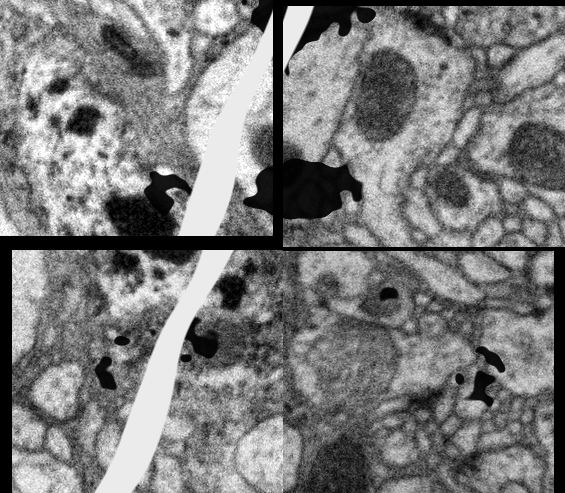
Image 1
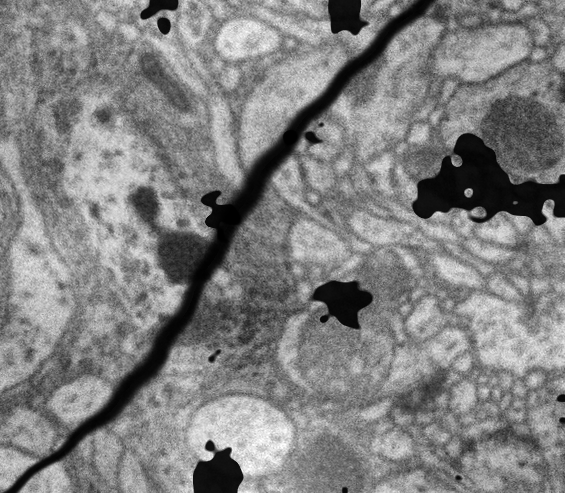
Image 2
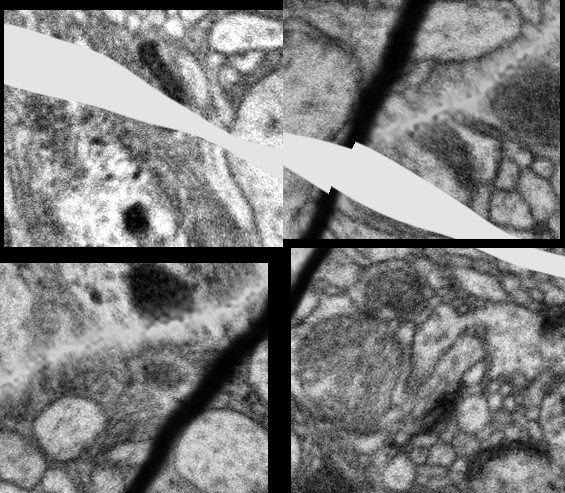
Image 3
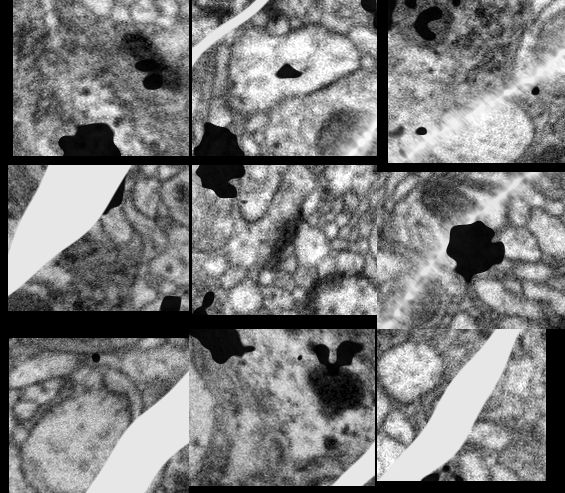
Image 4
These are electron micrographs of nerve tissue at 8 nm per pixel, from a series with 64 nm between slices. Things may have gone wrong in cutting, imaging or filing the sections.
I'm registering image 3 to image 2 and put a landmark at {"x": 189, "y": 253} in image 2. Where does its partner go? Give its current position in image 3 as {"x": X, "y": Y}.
{"x": 159, "y": 290}

